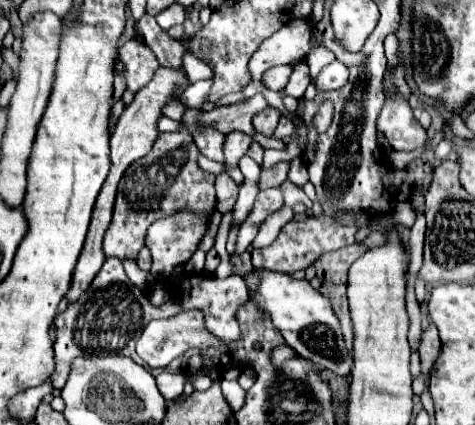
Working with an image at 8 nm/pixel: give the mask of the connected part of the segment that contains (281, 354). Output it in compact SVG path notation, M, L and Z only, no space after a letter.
M288 343L276 345L276 347L272 349L272 353L270 353L270 361L274 363L276 369L280 369L282 363L286 363L286 361L290 361L290 359L296 359L296 357L300 357L300 355L298 355Z

